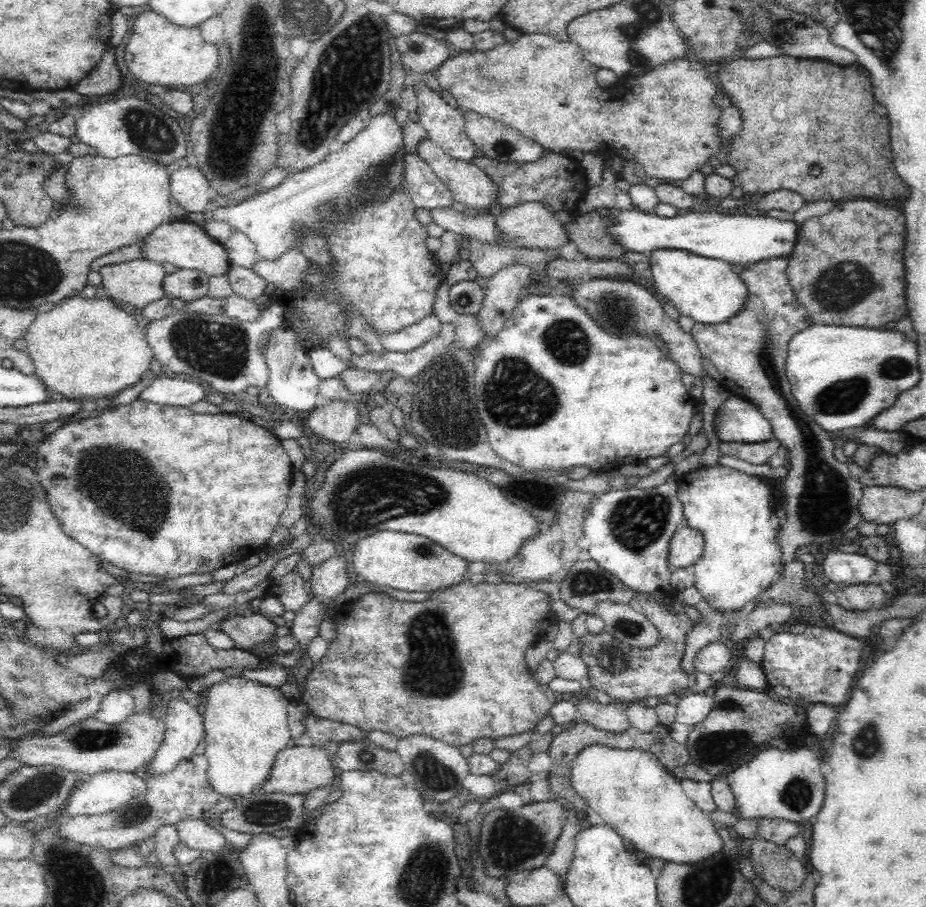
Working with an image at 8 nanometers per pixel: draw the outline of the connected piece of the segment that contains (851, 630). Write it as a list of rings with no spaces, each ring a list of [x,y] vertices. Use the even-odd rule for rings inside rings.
[[[824,603],[828,612],[826,615],[832,616],[835,620],[835,629],[848,634],[854,638],[862,638],[868,636],[874,630],[876,622],[882,622],[884,618],[894,618],[894,614],[888,616],[888,608],[886,608],[886,616],[882,616],[882,610],[862,610],[856,612],[844,611],[839,605],[830,605]]]

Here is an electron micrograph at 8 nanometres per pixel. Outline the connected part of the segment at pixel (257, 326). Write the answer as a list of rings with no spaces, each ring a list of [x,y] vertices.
[[[272,301],[270,308],[262,311],[255,321],[242,321],[228,318],[226,315],[205,315],[204,313],[186,314],[175,310],[171,315],[160,321],[148,323],[145,339],[153,356],[166,370],[174,374],[188,374],[182,378],[191,380],[204,380],[210,388],[222,394],[248,394],[257,397],[259,404],[284,413],[269,396],[266,380],[268,380],[268,367],[266,359],[259,352],[260,338],[275,330],[283,323],[285,314],[283,306]]]

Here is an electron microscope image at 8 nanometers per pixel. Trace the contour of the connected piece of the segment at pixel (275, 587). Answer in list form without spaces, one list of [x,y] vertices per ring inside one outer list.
[[[294,570],[281,578],[272,580],[268,595],[272,595],[284,606],[284,609],[294,614],[301,612],[314,597],[306,590],[304,579]]]

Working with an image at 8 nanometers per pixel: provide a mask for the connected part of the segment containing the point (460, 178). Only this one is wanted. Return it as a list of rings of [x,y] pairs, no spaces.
[[[426,137],[418,144],[416,149],[416,154],[420,156],[422,161],[430,165],[430,168],[434,171],[434,174],[448,185],[449,190],[452,191],[454,196],[454,201],[463,204],[467,211],[473,210],[475,208],[480,208],[485,212],[485,207],[490,209],[494,205],[496,195],[496,183],[492,181],[492,178],[486,175],[482,169],[476,167],[472,162],[463,162],[460,160],[453,159],[448,153]]]

